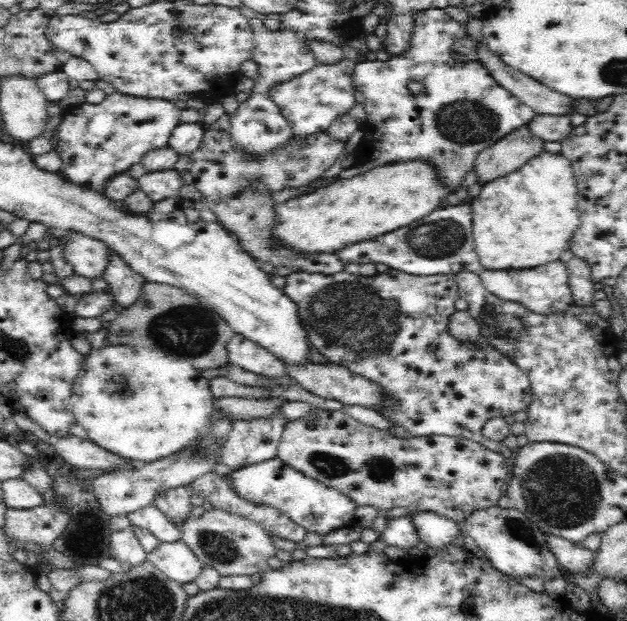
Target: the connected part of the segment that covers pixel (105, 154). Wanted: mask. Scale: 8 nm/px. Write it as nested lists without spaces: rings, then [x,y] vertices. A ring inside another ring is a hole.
[[[118,91],[106,95],[98,104],[85,102],[69,106],[63,110],[62,117],[55,148],[62,159],[62,168],[57,174],[98,194],[104,194],[105,185],[112,178],[128,173],[149,151],[167,148],[174,128],[181,124],[181,110],[174,103],[132,97]]]

